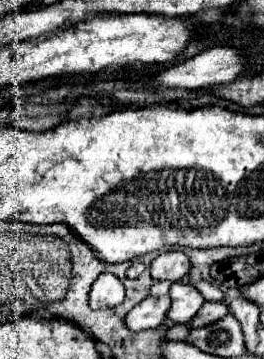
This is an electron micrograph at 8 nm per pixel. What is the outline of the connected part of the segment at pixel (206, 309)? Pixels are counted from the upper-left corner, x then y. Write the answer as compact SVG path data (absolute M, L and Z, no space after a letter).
M206 301L206 303L200 307L198 315L190 321L190 327L196 329L196 327L210 325L210 323L214 323L214 321L226 317L226 315L228 315L228 305L224 305L222 301Z

